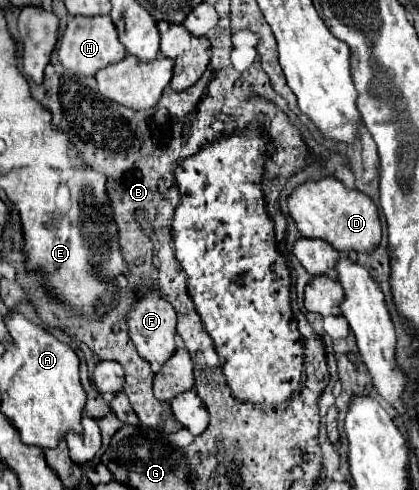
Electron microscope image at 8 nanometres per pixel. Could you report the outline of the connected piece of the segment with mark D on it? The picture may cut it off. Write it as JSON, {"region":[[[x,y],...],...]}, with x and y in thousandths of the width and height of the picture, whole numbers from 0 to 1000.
{"region":[[[768,361],[759,369],[730,369],[711,378],[683,406],[687,439],[706,455],[706,467],[726,484],[778,488],[797,508],[831,512],[888,512],[907,496],[907,447],[888,406],[854,386],[831,386],[797,361]]]}

